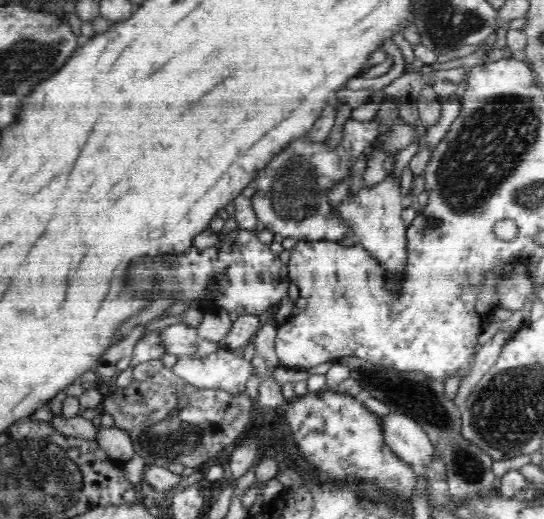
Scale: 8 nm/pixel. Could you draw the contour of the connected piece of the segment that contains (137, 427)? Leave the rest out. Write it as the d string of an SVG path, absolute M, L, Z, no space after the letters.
M164 367L148 378L135 380L126 388L116 387L116 392L110 392L102 404L102 413L113 416L114 426L124 429L130 435L135 453L144 458L145 466L168 467L168 464L180 463L185 468L194 468L210 458L214 458L226 446L236 442L250 423L252 403L248 395L241 396L226 393L222 389L198 388L183 378L180 378L172 369Z

